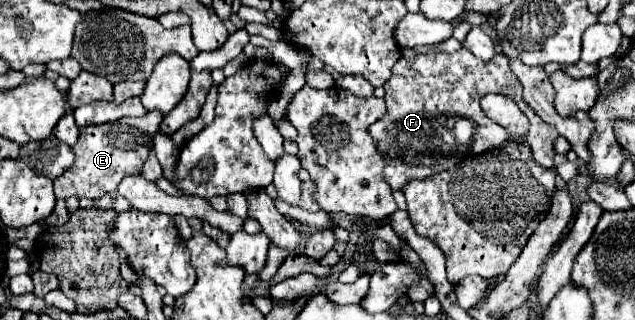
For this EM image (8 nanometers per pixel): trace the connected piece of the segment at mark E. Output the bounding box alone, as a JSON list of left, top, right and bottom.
[53,112,163,198]

